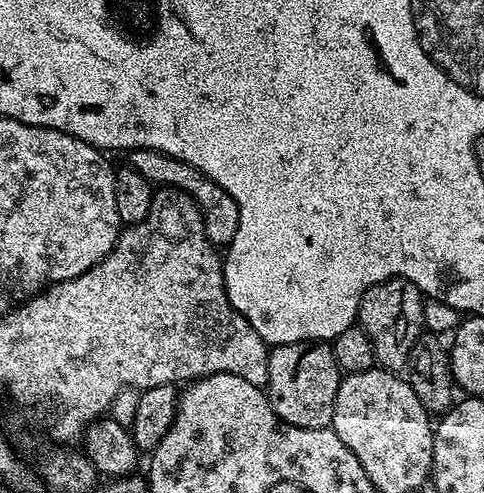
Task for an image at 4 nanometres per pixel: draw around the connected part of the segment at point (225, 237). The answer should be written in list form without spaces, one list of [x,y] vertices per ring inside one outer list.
[[[134,150],[128,155],[128,165],[139,176],[143,176],[148,182],[153,183],[157,188],[172,188],[190,194],[197,201],[201,209],[203,224],[207,232],[207,240],[218,248],[228,248],[231,240],[235,240],[235,232],[239,232],[239,208],[215,180],[211,180],[206,174],[201,174],[191,164],[187,164],[178,158],[172,158],[163,153],[162,150]]]

